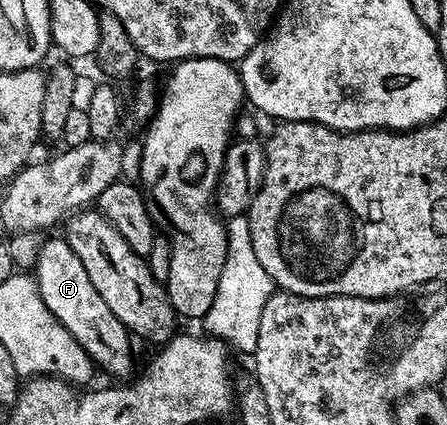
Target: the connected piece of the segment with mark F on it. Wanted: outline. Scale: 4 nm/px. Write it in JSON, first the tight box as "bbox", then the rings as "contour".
{"bbox":[35,239,134,376],"contour":[[[68,239],[44,241],[35,265],[35,279],[43,302],[47,302],[47,310],[55,314],[60,324],[67,326],[71,338],[75,338],[75,342],[79,342],[79,346],[87,350],[87,354],[100,371],[102,368],[113,376],[134,375],[134,341],[131,339],[131,333],[123,326],[123,322],[119,322],[119,318],[115,318],[111,306],[103,302],[99,290],[91,286],[87,269],[84,268],[83,262],[79,262],[79,254],[71,250]]]}

